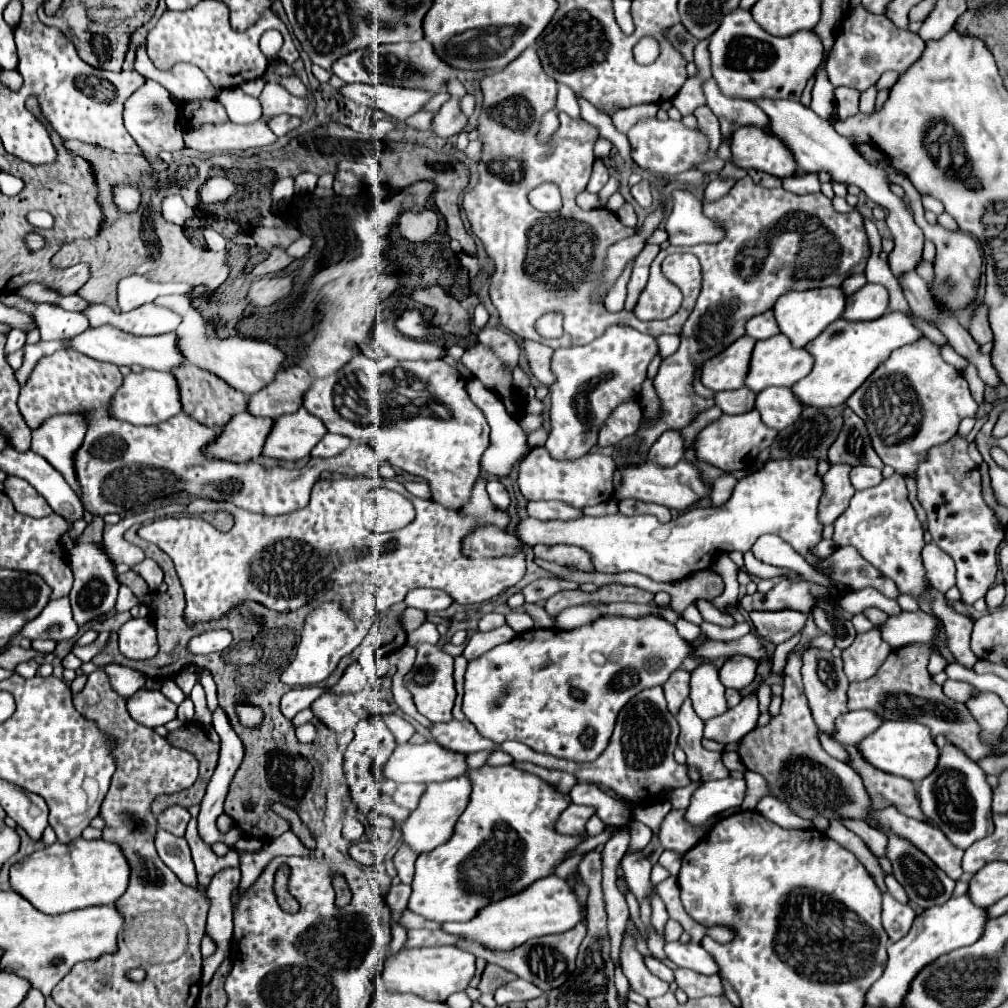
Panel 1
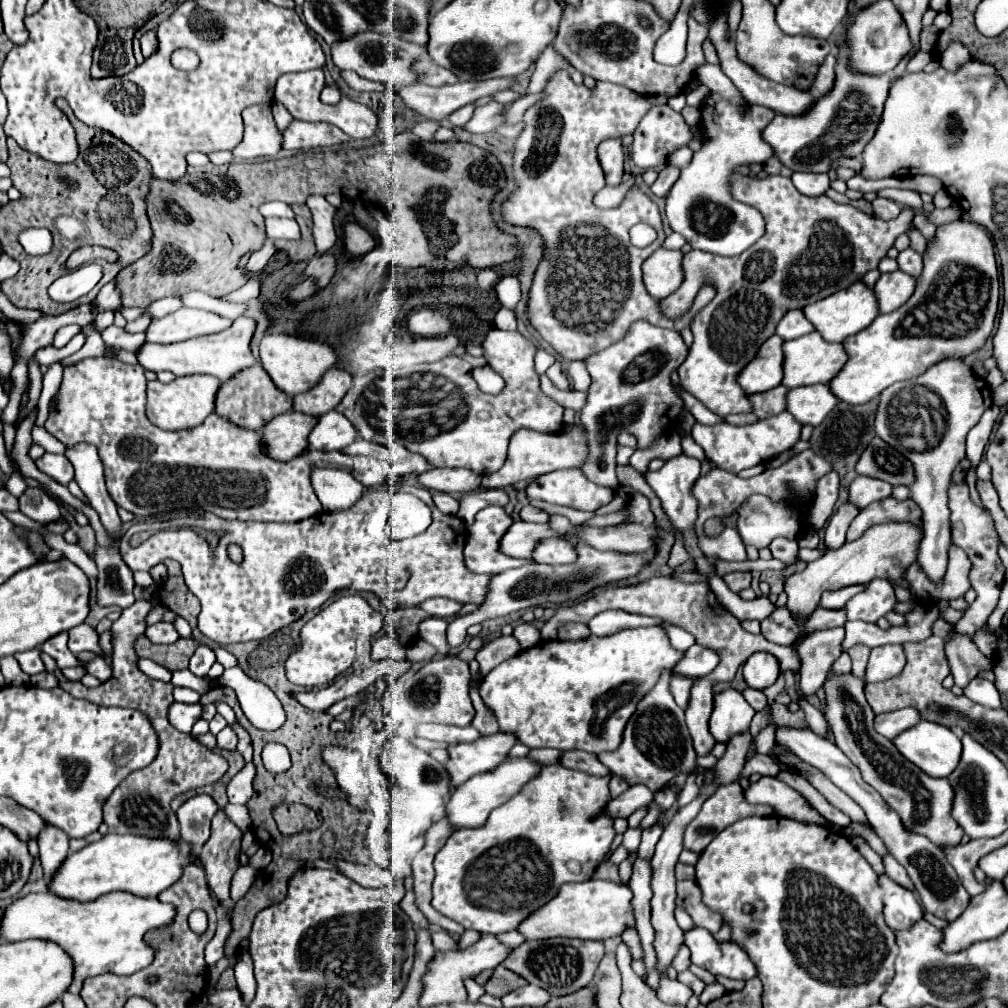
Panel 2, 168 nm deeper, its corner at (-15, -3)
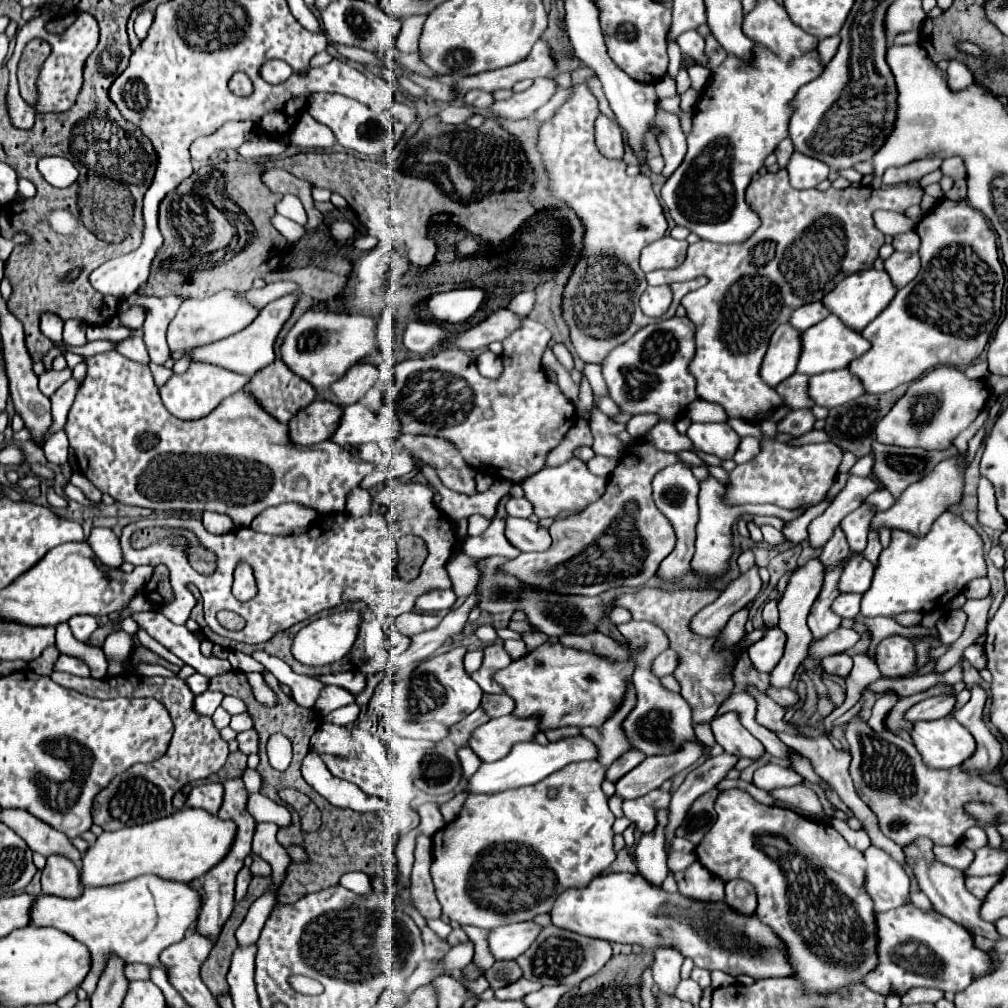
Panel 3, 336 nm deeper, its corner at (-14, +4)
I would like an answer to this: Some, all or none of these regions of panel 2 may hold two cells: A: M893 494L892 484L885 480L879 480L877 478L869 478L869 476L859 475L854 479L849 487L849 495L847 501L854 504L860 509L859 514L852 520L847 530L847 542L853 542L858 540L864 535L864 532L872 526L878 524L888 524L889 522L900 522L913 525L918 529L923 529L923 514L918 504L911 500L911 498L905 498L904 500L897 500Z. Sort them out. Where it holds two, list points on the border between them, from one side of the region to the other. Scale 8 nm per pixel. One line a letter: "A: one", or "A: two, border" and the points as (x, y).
A: two, border (891, 496), (871, 501), (860, 509)

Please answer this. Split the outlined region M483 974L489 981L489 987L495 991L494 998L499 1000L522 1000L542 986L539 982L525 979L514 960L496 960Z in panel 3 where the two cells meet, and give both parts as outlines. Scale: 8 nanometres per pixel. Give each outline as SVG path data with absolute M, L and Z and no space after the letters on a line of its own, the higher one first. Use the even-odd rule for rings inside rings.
M496 960L487 972L483 973L493 991L510 985L522 977L522 971L514 960Z
M522 976L518 981L495 990L494 998L499 1000L522 1000L528 993L534 993L541 989L541 986L539 982L528 981Z

